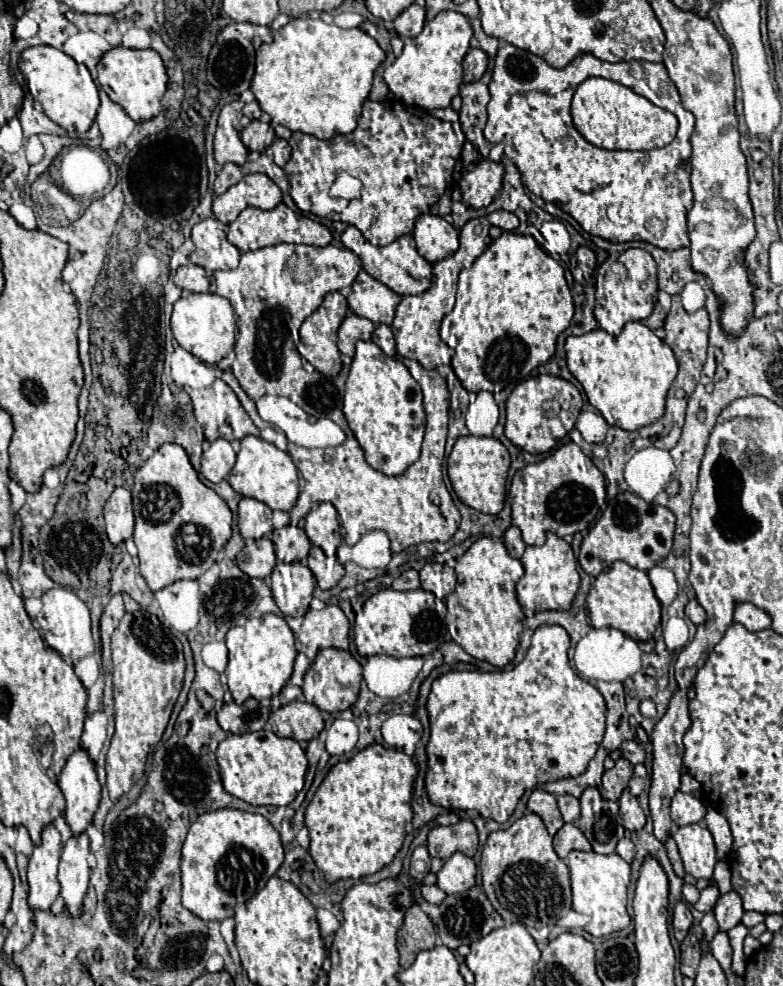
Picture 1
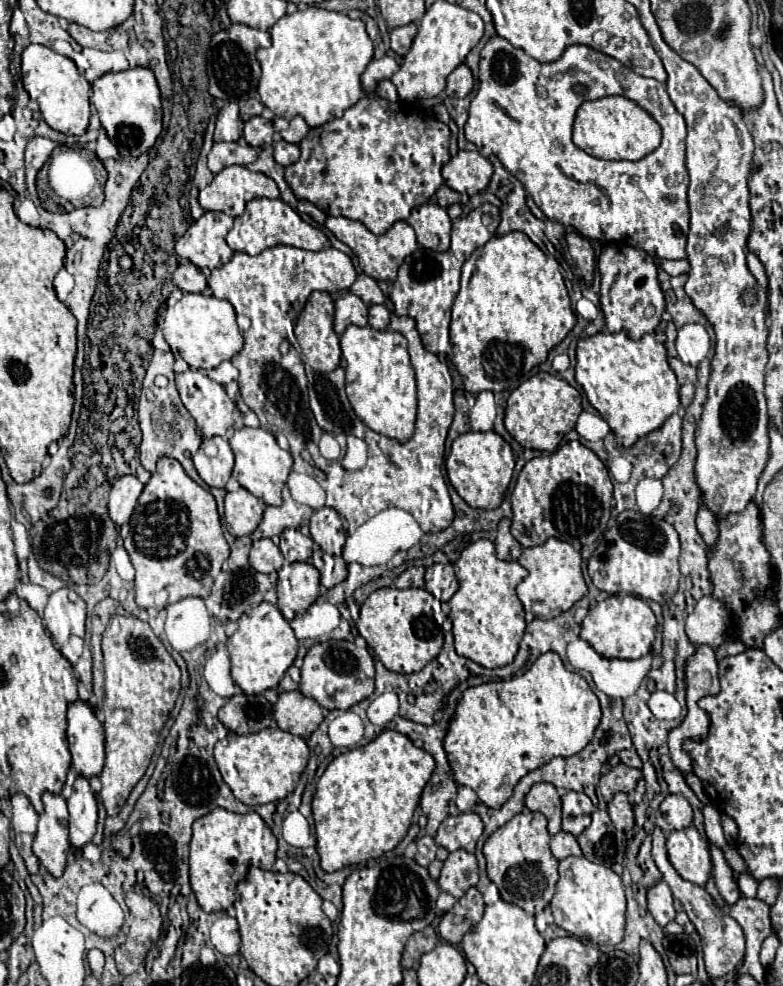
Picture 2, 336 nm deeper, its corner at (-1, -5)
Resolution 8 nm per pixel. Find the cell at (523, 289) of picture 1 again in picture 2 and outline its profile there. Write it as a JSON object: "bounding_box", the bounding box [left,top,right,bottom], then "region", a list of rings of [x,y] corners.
{"bounding_box":[450,231,576,393],"region":[[[512,231],[508,235],[494,235],[484,247],[476,249],[462,267],[462,287],[452,305],[450,341],[452,361],[464,381],[468,393],[480,391],[514,391],[530,371],[544,363],[548,351],[556,347],[576,325],[572,301],[554,257],[544,255],[524,233]]]}

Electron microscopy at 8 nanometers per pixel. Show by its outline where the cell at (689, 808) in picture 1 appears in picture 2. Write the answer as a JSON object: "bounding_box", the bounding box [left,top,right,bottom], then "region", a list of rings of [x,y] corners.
{"bounding_box":[656,795,692,835],"region":[[[668,795],[658,811],[656,811],[656,825],[668,835],[678,829],[686,829],[692,825],[692,807],[682,795]]]}

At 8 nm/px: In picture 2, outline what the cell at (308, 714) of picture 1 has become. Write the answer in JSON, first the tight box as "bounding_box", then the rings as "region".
{"bounding_box":[274,691,324,739],"region":[[[288,691],[280,693],[274,705],[274,719],[282,731],[308,739],[324,717],[322,707],[314,699],[304,697],[300,691]]]}

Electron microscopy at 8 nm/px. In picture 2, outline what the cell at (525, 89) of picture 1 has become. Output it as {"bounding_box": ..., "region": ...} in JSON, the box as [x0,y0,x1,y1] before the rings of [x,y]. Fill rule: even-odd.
{"bounding_box":[466,37,688,259],"region":[[[492,37],[480,53],[480,97],[470,103],[466,139],[476,147],[488,145],[502,165],[522,181],[526,193],[548,219],[572,225],[580,235],[602,243],[624,243],[644,249],[654,259],[686,259],[688,237],[688,171],[686,171],[686,121],[672,105],[666,85],[636,75],[624,63],[586,45],[570,45],[558,61],[540,63],[522,49],[512,47],[502,37]],[[624,95],[646,109],[662,127],[662,145],[640,161],[602,161],[586,155],[572,143],[572,123],[576,109],[588,99]]]}

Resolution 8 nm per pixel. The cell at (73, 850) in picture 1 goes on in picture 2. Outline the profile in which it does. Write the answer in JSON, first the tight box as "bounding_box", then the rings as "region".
{"bounding_box":[68,777,96,851],"region":[[[78,777],[74,783],[74,793],[68,799],[70,811],[70,845],[74,851],[84,849],[88,841],[92,841],[96,833],[96,795],[92,795],[88,779]]]}

